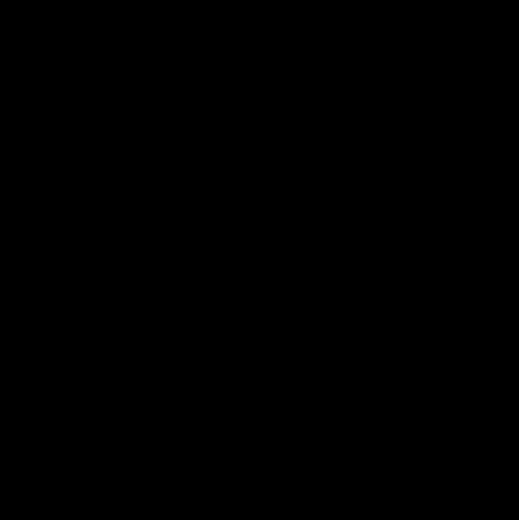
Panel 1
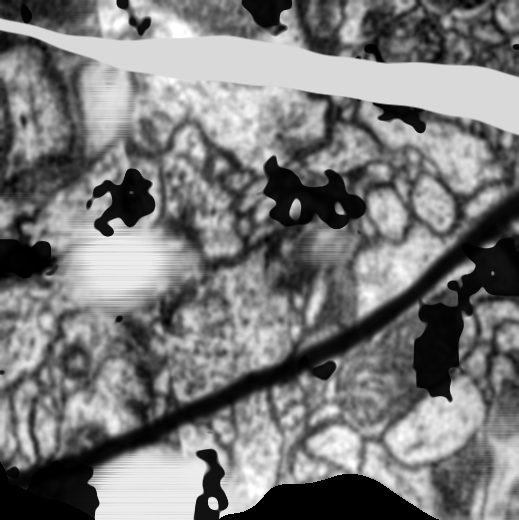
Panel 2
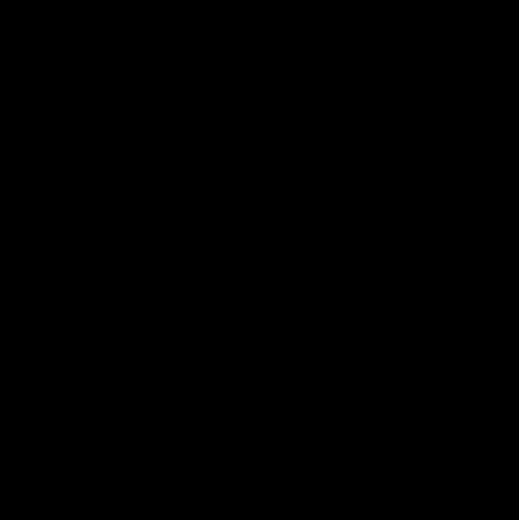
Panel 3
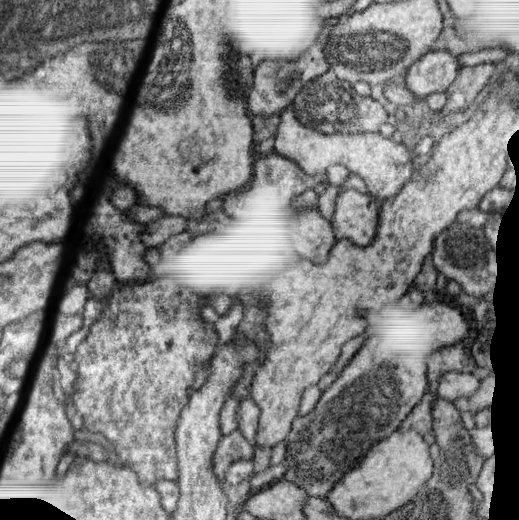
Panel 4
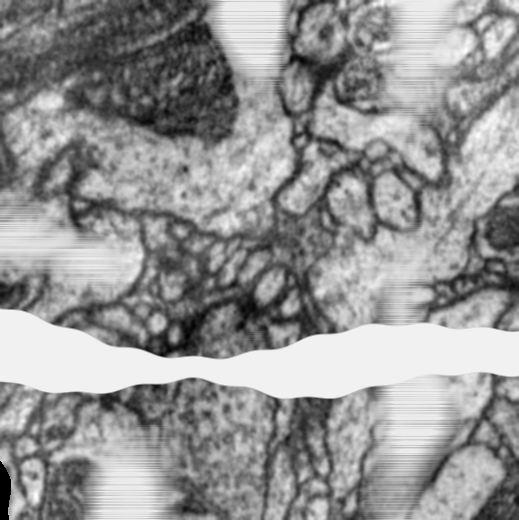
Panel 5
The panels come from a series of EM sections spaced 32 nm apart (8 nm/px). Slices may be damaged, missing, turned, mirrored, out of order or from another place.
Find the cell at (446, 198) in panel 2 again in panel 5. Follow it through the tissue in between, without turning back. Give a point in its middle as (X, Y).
(394, 203)

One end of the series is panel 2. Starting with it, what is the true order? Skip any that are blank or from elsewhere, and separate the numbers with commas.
2, 4, 5

